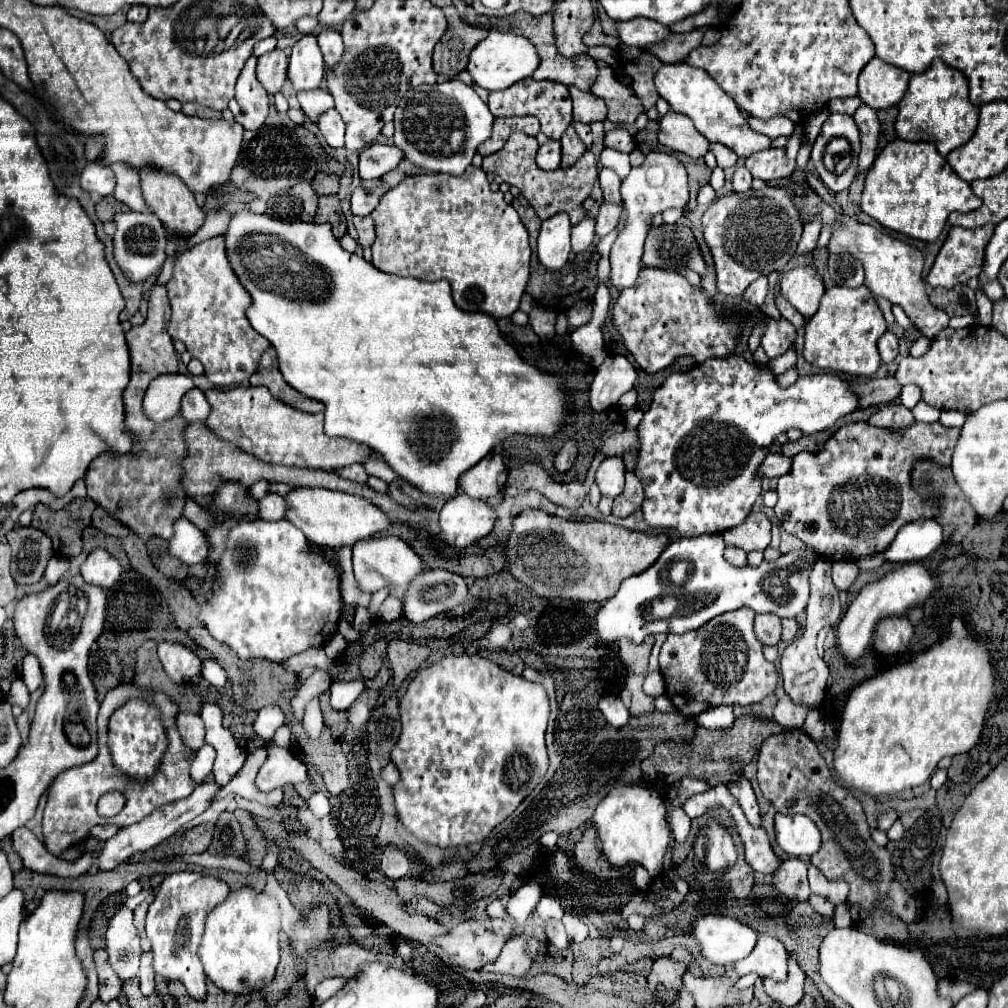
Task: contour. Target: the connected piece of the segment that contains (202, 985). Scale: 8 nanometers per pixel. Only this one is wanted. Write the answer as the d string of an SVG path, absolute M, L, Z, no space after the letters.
M182 871L182 873L172 873L162 881L152 905L148 907L146 935L152 943L156 975L164 977L168 983L176 981L182 983L188 995L196 1001L206 999L206 973L198 957L198 947L204 935L206 917L228 895L230 889L224 881L202 873Z

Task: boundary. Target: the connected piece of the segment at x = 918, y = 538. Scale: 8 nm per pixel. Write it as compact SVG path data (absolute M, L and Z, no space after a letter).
M922 519L902 525L896 539L882 557L890 563L914 563L928 557L942 543L942 527L934 519Z

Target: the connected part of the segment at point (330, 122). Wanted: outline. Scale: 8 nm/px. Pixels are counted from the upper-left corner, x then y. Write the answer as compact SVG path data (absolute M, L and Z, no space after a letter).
M332 109L326 111L320 117L318 127L330 147L334 147L334 149L344 147L344 125L342 125L342 117L338 117L336 111L332 111Z

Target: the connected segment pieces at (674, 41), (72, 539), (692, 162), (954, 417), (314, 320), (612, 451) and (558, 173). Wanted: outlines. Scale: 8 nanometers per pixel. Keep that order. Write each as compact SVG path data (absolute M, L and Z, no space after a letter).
M706 25L706 27L694 29L694 31L684 33L684 35L670 33L670 37L666 37L664 45L658 45L658 49L648 49L648 51L654 53L662 63L678 63L678 61L682 61L682 57L686 53L694 51L702 43L702 37L708 29L712 29L712 27Z
M74 499L70 505L66 505L60 511L52 511L46 505L36 505L34 509L34 517L32 517L32 525L36 529L42 529L54 543L54 553L60 557L76 557L82 551L82 543L80 543L80 533L86 525L90 525L90 515L96 509L96 503L92 499Z
M674 153L674 155L684 163L686 171L688 171L688 179L690 179L690 196L686 205L686 210L691 211L697 206L696 199L699 189L710 181L710 173L712 173L712 171L706 167L704 159L692 159L692 157L684 155L684 153Z
M942 411L940 415L940 423L946 427L962 427L966 421L966 413L958 413L958 411Z
M242 209L232 215L230 225L226 229L226 249L230 253L230 263L234 273L242 279L242 285L252 295L252 307L248 309L250 325L264 335L272 347L278 353L278 367L284 375L286 383L294 387L304 397L322 401L326 405L326 421L324 421L324 433L330 437L346 437L354 439L358 443L368 445L370 449L378 451L384 461L406 481L410 481L420 493L424 495L442 495L442 497L456 497L458 495L458 475L470 469L474 463L478 463L482 457L486 457L500 439L506 439L508 435L528 435L528 437L542 437L552 439L560 429L562 423L566 423L572 415L572 393L564 387L564 379L558 373L542 371L530 363L526 363L520 353L510 345L496 325L496 319L486 313L466 313L458 309L450 295L450 285L446 281L418 281L410 277L398 277L388 275L378 269L374 269L372 263L366 263L364 257L352 255L344 251L336 237L332 235L332 229L328 223L314 225L314 223L282 223L268 215L250 213L248 209Z
M626 429L620 435L612 435L604 445L602 445L602 455L618 455L622 457L624 465L628 471L634 469L636 465L636 455L638 455L638 437L636 431Z
M514 133L514 137L508 139L508 143L484 157L482 169L486 173L492 173L506 181L508 185L518 187L518 191L528 199L530 207L536 211L540 219L550 219L558 213L566 213L572 221L572 225L578 225L586 217L584 209L584 199L590 195L592 185L594 185L594 175L596 175L596 157L592 151L586 151L572 167L568 169L556 169L556 171L544 171L536 165L536 153L538 153L538 141L534 137L526 137L524 133Z

